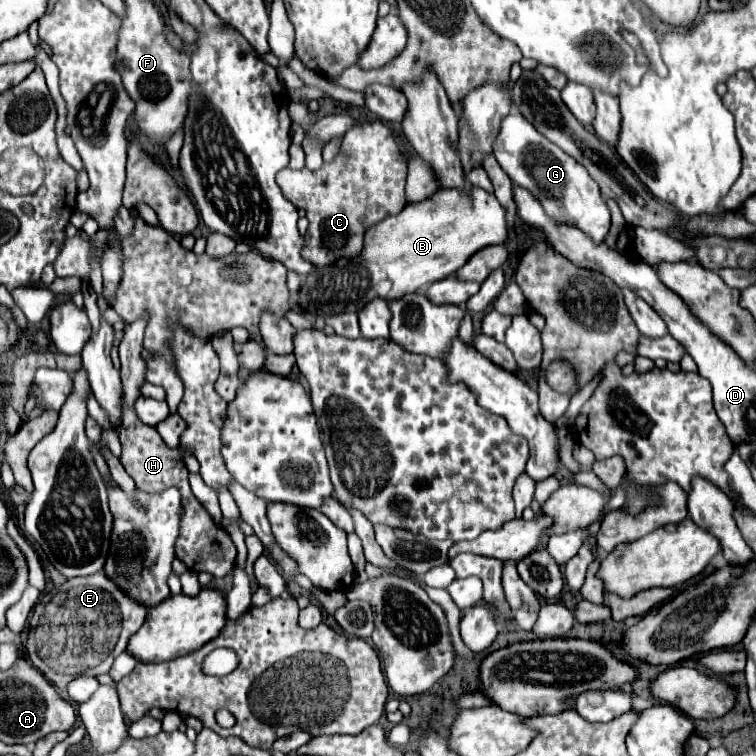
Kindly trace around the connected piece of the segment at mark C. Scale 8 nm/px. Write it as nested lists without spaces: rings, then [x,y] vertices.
[[[366,121],[366,123],[354,125],[346,133],[338,155],[316,171],[310,171],[308,167],[298,169],[298,171],[288,169],[288,167],[282,169],[276,175],[276,183],[280,185],[280,189],[284,191],[284,197],[290,203],[294,203],[296,207],[306,211],[306,217],[310,221],[308,233],[304,235],[306,247],[304,247],[302,255],[318,267],[332,265],[340,257],[354,259],[356,255],[360,255],[360,249],[364,247],[364,231],[368,227],[380,223],[384,217],[396,215],[396,213],[400,213],[400,209],[404,209],[404,205],[406,205],[406,169],[408,169],[408,159],[398,149],[398,143],[396,143],[390,127],[386,127],[382,121]]]

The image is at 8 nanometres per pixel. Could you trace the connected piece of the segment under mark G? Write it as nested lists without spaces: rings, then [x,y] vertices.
[[[510,113],[502,119],[500,131],[492,143],[492,151],[508,177],[516,185],[534,193],[552,219],[582,229],[596,243],[604,241],[604,235],[610,229],[610,211],[596,181],[576,159],[540,135],[540,131],[536,131],[536,127],[532,127],[532,123],[528,123],[520,113]]]

